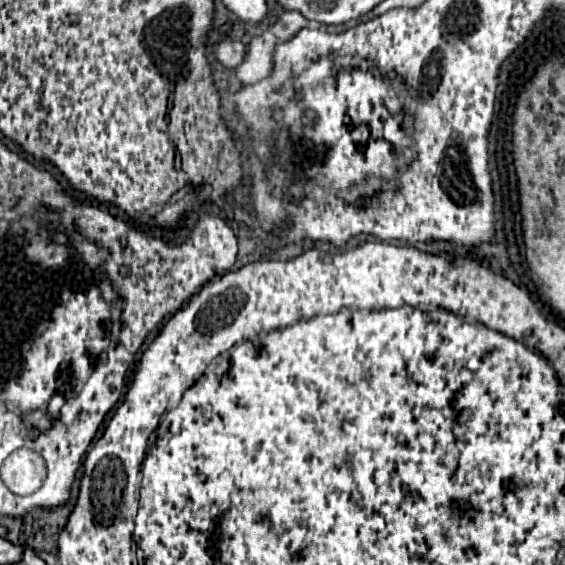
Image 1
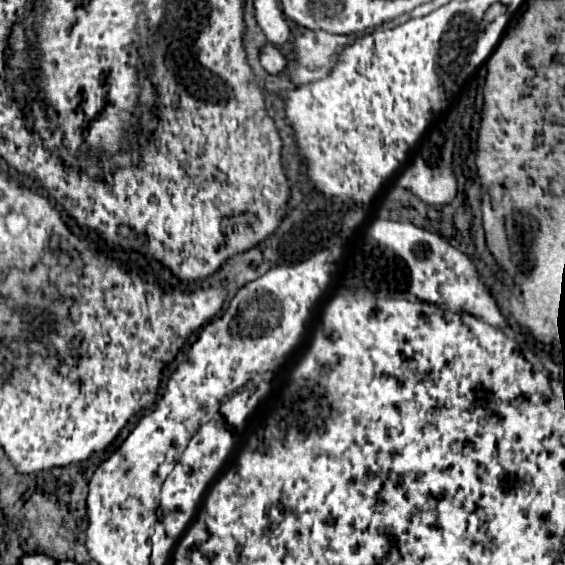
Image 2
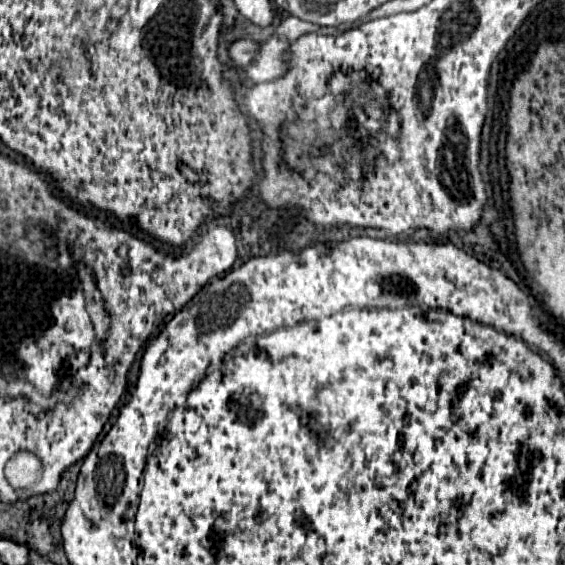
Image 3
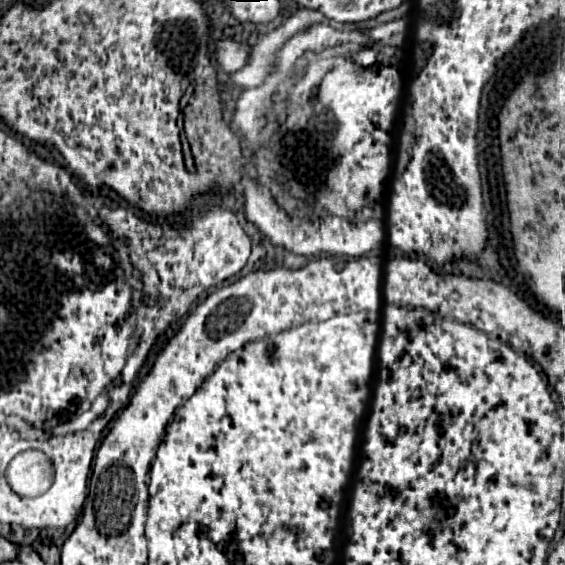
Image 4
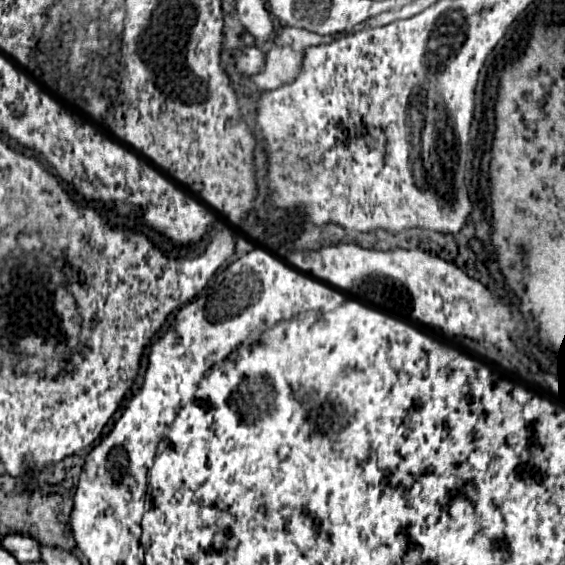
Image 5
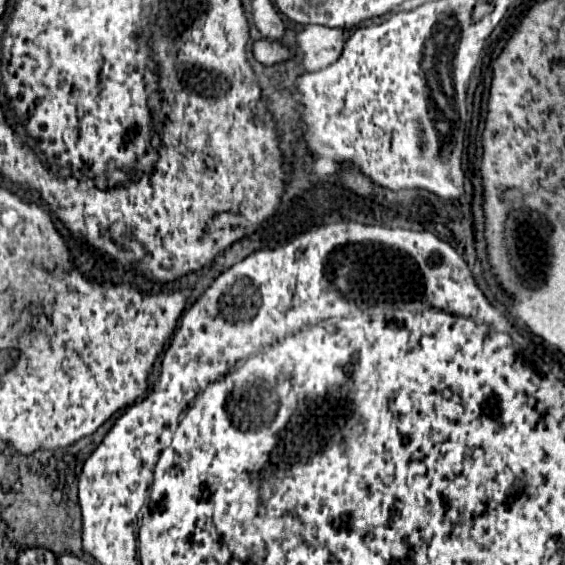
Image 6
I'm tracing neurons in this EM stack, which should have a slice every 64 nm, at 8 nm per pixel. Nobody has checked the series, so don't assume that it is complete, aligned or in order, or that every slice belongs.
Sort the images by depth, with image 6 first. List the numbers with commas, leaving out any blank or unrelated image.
6, 2, 5, 3, 1, 4

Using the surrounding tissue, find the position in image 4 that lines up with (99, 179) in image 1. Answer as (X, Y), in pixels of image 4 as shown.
(108, 180)

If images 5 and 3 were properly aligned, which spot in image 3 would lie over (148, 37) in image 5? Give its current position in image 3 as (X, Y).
(153, 29)

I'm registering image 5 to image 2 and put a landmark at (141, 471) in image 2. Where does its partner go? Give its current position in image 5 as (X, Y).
(133, 453)

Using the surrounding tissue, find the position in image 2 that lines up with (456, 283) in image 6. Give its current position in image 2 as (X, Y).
(444, 275)

